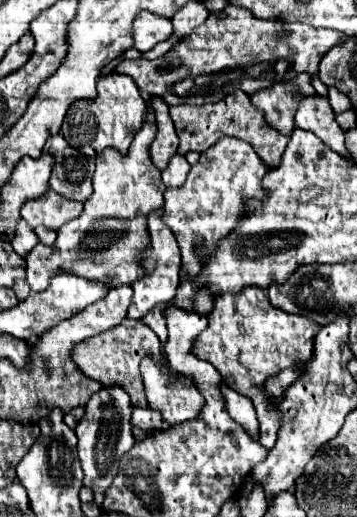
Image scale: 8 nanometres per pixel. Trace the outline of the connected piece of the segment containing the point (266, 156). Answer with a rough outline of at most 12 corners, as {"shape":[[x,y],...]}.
{"shape":[[249,94],[171,106],[179,154],[223,136],[279,166],[289,136],[267,126]]}

